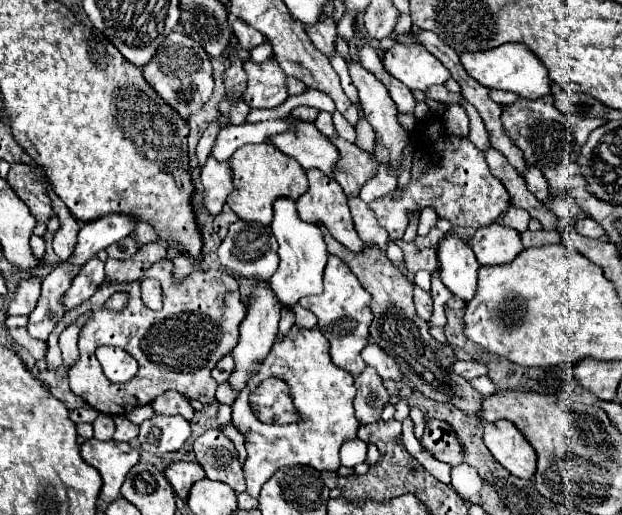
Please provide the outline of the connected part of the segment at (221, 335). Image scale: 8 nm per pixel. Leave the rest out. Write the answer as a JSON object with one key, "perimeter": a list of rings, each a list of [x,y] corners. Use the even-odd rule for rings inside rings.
{"perimeter":[[[157,261],[155,265],[151,265],[145,271],[145,277],[153,277],[153,279],[161,279],[161,289],[163,289],[163,307],[161,311],[151,311],[143,305],[141,295],[139,295],[139,283],[141,281],[133,281],[133,283],[101,283],[101,287],[85,301],[81,303],[81,307],[75,307],[73,311],[67,311],[63,321],[53,329],[53,333],[47,339],[47,367],[49,369],[57,369],[61,365],[61,349],[57,343],[57,335],[61,335],[61,331],[65,327],[69,327],[71,323],[75,323],[81,315],[89,315],[89,319],[85,321],[85,325],[81,327],[77,345],[81,351],[79,361],[69,369],[69,385],[73,389],[75,395],[83,397],[93,409],[97,409],[99,413],[105,415],[125,415],[135,407],[141,405],[149,405],[157,395],[165,393],[165,391],[177,391],[189,399],[197,399],[203,405],[211,403],[215,399],[215,389],[217,389],[217,381],[211,377],[211,369],[217,365],[217,361],[221,357],[225,357],[227,353],[233,351],[233,347],[237,345],[239,339],[239,323],[245,319],[247,307],[241,301],[239,295],[239,285],[237,281],[223,273],[223,271],[193,271],[181,285],[175,285],[173,275],[171,275],[171,261]],[[113,293],[127,293],[129,301],[121,311],[111,311],[105,307],[105,301],[113,295]],[[99,345],[117,345],[121,349],[125,349],[137,363],[139,363],[139,371],[137,375],[127,381],[127,383],[113,383],[105,377],[105,373],[101,371],[101,365],[95,357],[95,349]]]}

